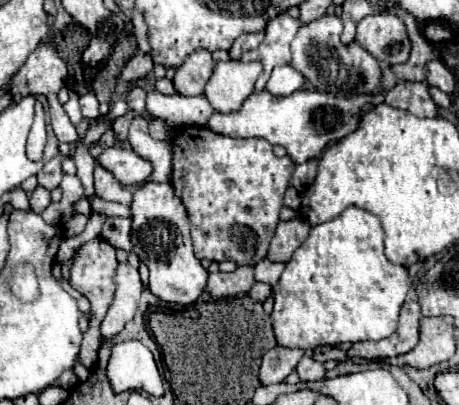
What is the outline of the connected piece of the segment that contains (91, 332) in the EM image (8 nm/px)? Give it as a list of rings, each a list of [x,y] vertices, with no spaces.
[[[102,236],[86,242],[84,246],[80,246],[74,254],[72,260],[72,270],[70,270],[70,284],[74,290],[78,290],[80,294],[84,294],[90,300],[90,328],[84,334],[78,360],[82,366],[92,368],[98,356],[98,340],[100,340],[100,320],[104,320],[110,304],[112,304],[112,296],[116,292],[116,268],[118,268],[118,260],[116,260],[116,248],[112,248],[112,244],[108,244]]]

